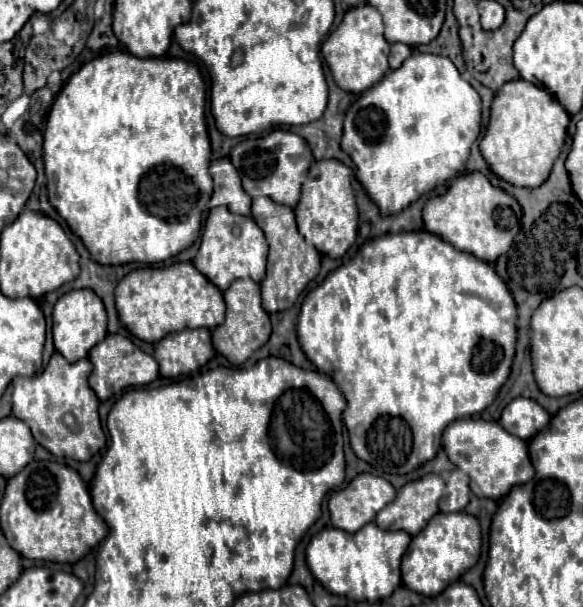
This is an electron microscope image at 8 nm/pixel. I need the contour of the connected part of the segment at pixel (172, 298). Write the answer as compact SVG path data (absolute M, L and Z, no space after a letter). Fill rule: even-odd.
M189 261L163 267L143 267L127 273L115 289L115 303L121 323L135 337L149 343L187 327L215 329L225 317L223 293Z

